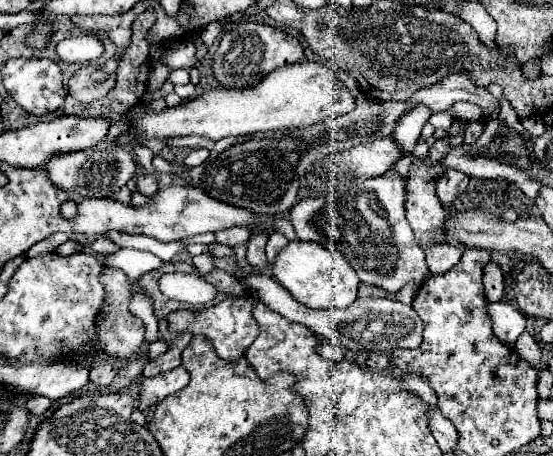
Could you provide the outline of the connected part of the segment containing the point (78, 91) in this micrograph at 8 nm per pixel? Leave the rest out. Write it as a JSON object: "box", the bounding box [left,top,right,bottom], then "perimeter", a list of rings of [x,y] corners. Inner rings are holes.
{"box":[68,56,118,104],"perimeter":[[[116,56],[104,64],[106,78],[103,77],[103,72],[94,72],[90,66],[80,68],[68,80],[70,96],[74,96],[82,104],[90,104],[96,98],[106,96],[114,88],[114,84],[116,84],[116,66],[118,66],[118,58]],[[92,72],[94,73],[92,74]]]}

